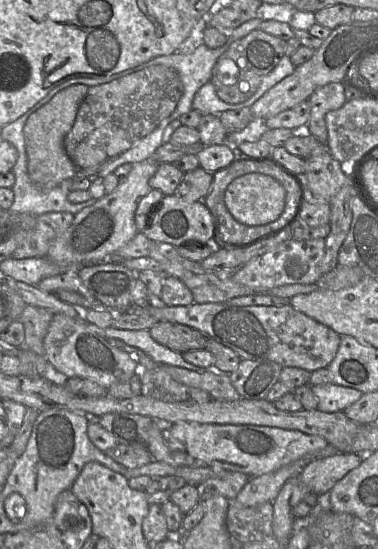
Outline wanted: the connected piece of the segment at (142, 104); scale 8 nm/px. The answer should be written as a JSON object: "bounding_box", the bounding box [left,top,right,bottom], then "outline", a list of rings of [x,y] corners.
{"bounding_box":[64,65,183,178],"outline":[[[153,65],[115,80],[89,87],[81,103],[75,122],[64,138],[64,148],[78,168],[77,174],[83,173],[96,178],[99,167],[106,161],[113,161],[123,152],[130,149],[142,138],[153,132],[176,108],[183,93],[183,83],[178,72],[165,65]]]}

